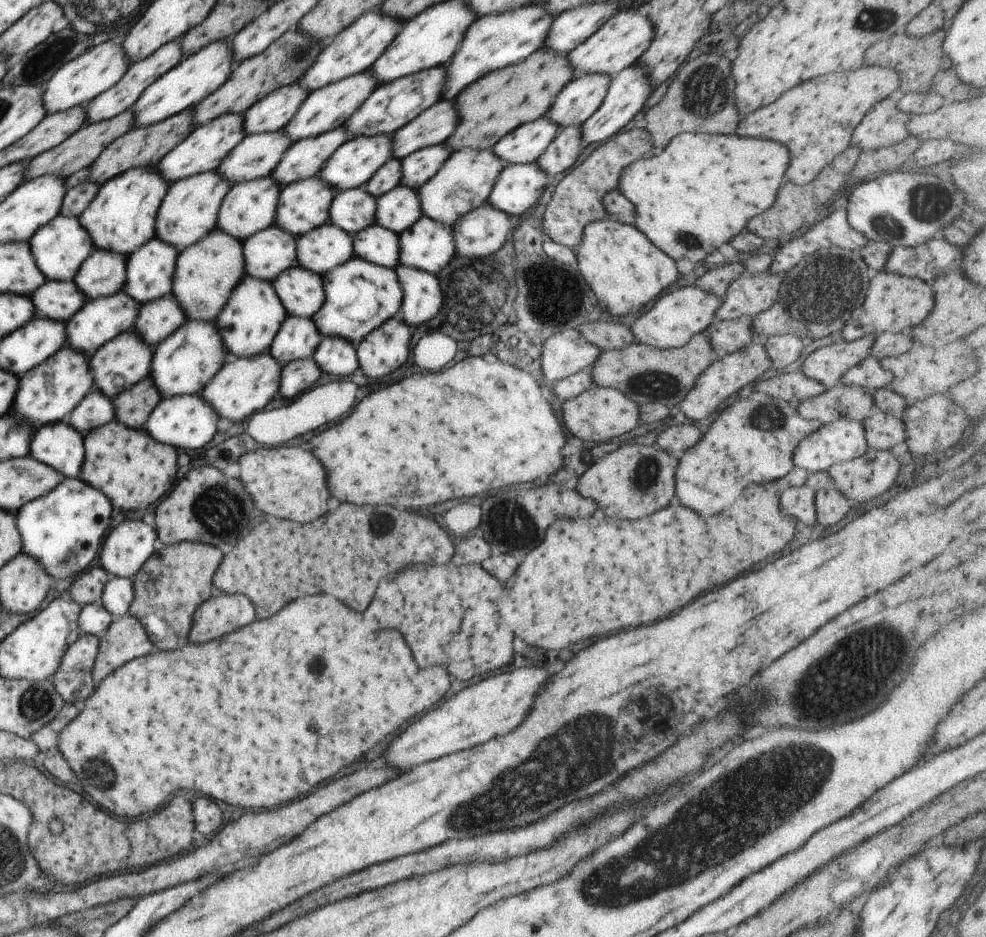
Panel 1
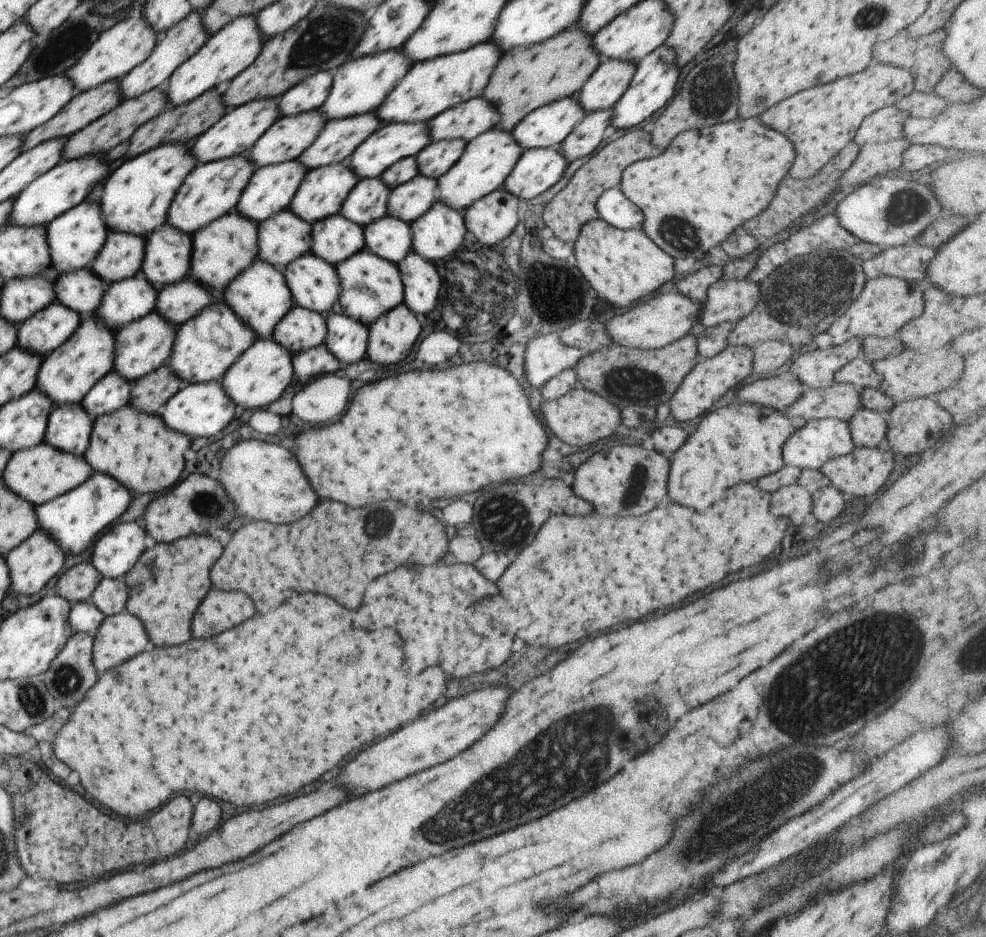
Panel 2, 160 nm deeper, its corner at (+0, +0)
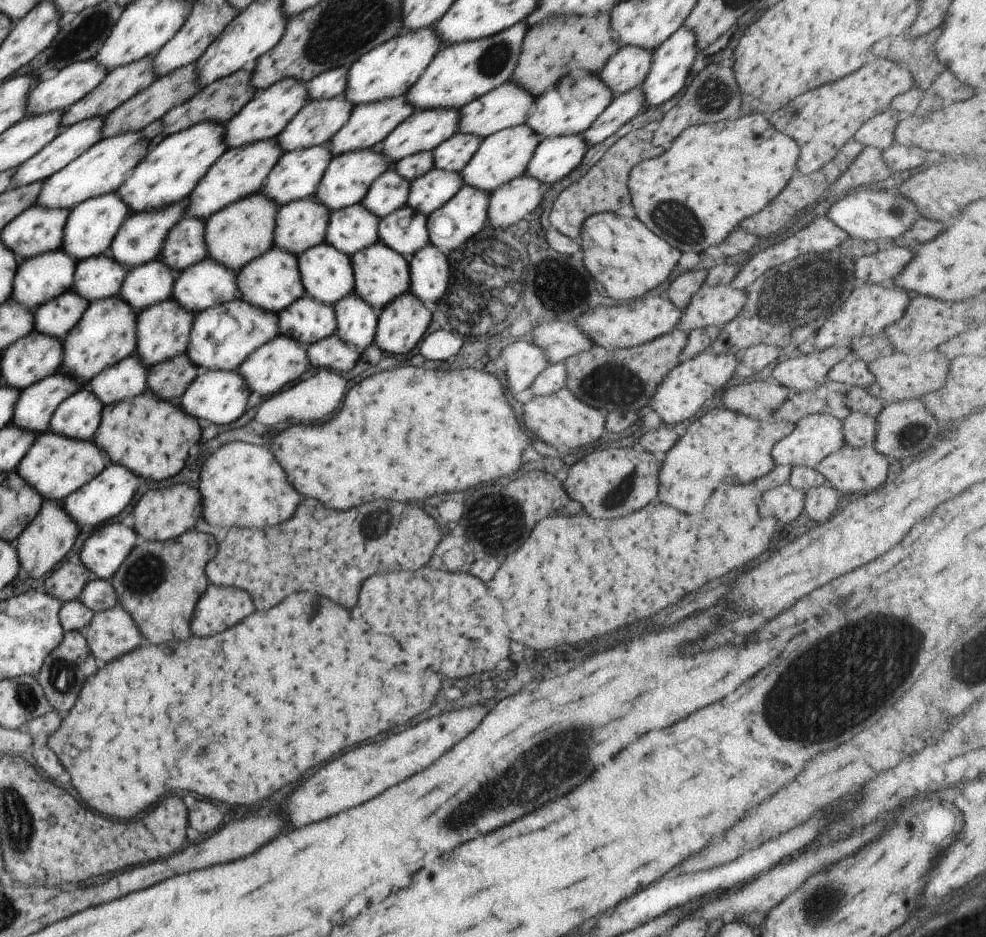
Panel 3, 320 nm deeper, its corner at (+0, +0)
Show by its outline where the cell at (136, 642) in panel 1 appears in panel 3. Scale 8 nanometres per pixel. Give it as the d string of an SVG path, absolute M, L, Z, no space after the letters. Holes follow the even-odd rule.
M120 603L111 609L94 613L83 635L97 662L104 664L134 650L142 642L134 619Z

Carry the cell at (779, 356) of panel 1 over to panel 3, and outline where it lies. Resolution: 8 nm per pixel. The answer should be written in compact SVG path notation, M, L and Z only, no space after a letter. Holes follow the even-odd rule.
M759 344L747 348L738 356L734 376L748 378L754 376L760 370L764 370L768 364L776 362L780 355L780 348L774 345Z

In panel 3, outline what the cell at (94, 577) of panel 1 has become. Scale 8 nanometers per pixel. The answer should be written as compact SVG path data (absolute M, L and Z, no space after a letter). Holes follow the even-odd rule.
M72 559L60 564L44 582L45 591L62 603L79 598L84 585L92 578L92 573L80 562Z

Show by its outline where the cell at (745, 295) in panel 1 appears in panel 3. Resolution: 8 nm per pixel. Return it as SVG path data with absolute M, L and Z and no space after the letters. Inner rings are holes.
M703 284L691 297L683 315L675 328L688 334L694 329L707 326L721 328L743 310L747 302L747 294L743 289L735 289L730 285L709 287Z

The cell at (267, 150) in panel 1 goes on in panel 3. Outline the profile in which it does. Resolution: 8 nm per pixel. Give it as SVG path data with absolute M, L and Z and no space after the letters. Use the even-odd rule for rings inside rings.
M344 95L308 101L276 138L283 154L330 142L348 122L353 108Z

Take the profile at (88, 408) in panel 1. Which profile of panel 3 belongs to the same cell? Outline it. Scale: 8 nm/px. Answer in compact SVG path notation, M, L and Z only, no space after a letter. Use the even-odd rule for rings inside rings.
M131 354L102 370L87 387L104 404L114 404L114 402L130 400L132 396L138 396L146 391L148 373L149 368L139 359L139 356Z

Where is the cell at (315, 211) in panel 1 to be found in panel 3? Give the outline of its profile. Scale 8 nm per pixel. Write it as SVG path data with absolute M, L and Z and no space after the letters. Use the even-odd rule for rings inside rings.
M374 148L336 155L328 165L323 179L320 181L317 191L315 192L315 196L321 203L324 203L331 212L360 203L367 195L370 185L381 174L390 170L390 168L394 168L394 164L391 164L388 157L374 150Z

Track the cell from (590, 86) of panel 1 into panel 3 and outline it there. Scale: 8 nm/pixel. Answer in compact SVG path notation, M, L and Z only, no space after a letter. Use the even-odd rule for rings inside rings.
M623 45L608 59L598 76L613 90L613 98L642 86L650 72L654 50Z

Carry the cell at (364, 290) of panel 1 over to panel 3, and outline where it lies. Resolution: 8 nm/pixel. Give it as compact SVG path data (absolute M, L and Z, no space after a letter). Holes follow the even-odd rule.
M380 240L364 250L355 252L351 256L351 261L355 272L354 292L360 295L363 301L370 304L377 313L397 296L409 292L409 262Z

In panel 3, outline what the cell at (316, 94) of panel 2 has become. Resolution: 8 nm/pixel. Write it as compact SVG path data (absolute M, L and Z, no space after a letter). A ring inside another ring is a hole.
M333 68L308 82L309 100L331 99L338 95L344 95L347 87L348 68Z

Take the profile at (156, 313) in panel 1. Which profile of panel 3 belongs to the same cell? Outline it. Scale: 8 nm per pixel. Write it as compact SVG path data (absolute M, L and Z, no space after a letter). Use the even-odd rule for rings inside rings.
M210 258L202 260L180 274L172 298L197 314L217 304L237 299L240 296L237 274Z

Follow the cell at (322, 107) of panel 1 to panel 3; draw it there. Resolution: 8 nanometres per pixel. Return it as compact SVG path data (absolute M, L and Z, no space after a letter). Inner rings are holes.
M434 25L415 31L402 32L400 35L380 44L370 52L364 53L351 67L348 68L347 87L344 96L353 104L374 103L384 99L391 99L405 95L408 89L422 76L438 51L444 47L443 40L435 31Z

